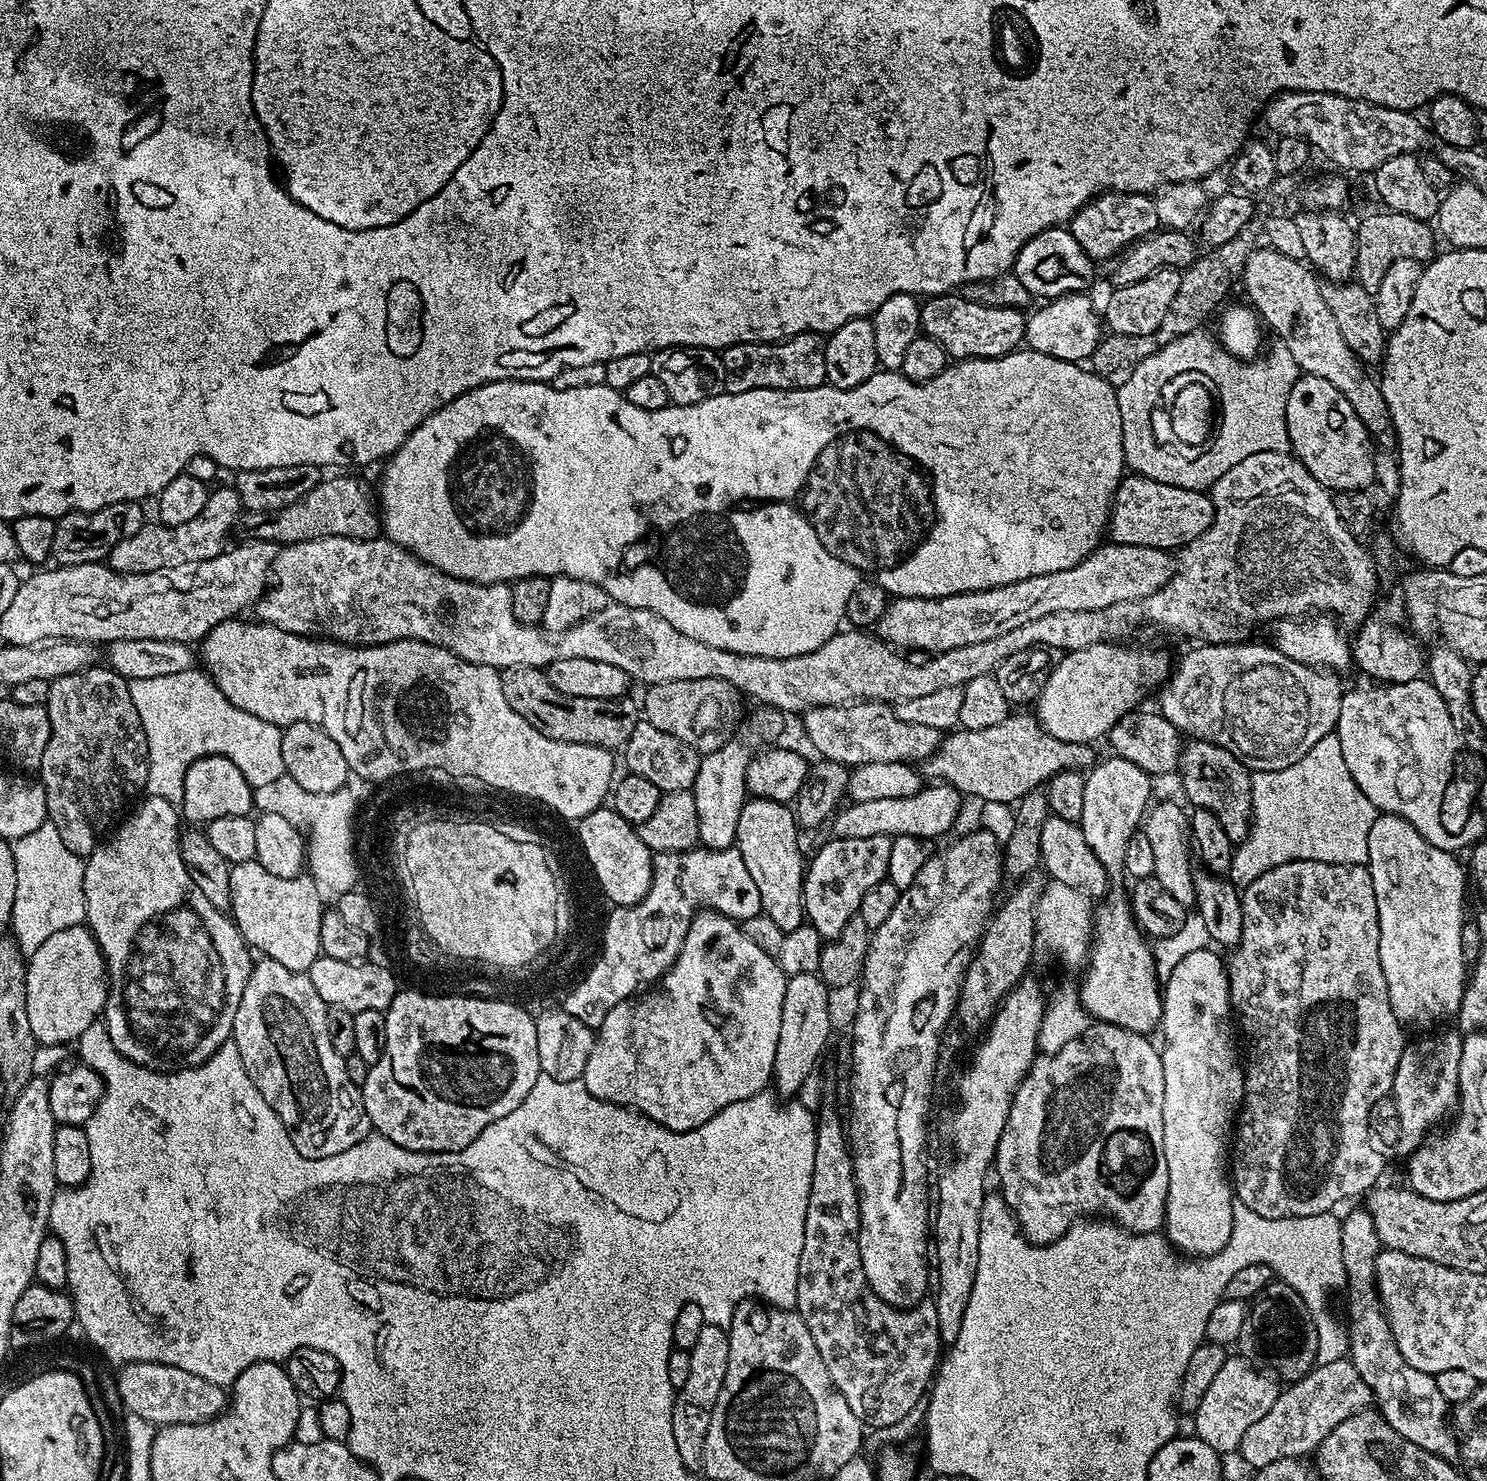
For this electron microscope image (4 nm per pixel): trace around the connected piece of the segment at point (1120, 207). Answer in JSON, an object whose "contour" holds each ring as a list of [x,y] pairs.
{"contour":[[[1105,190],[1078,209],[1070,221],[1070,231],[1074,242],[1078,242],[1078,246],[1082,246],[1082,250],[1094,262],[1108,259],[1111,261],[1119,257],[1128,245],[1141,240],[1143,236],[1148,236],[1159,228],[1155,199],[1151,195],[1140,192]]]}

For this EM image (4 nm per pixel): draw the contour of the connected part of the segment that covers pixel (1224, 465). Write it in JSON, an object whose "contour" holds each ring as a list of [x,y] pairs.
{"contour":[[[1197,330],[1169,344],[1159,345],[1156,351],[1151,352],[1146,358],[1142,358],[1142,362],[1138,362],[1138,366],[1134,366],[1134,374],[1130,374],[1130,378],[1117,391],[1118,410],[1122,414],[1124,462],[1135,475],[1145,476],[1158,482],[1166,482],[1170,486],[1178,486],[1179,488],[1208,490],[1211,489],[1215,480],[1222,478],[1222,474],[1226,474],[1226,470],[1230,470],[1230,466],[1238,466],[1238,462],[1242,462],[1242,458],[1250,458],[1250,454],[1289,451],[1290,441],[1288,423],[1286,422],[1286,406],[1292,385],[1302,375],[1300,367],[1294,362],[1294,354],[1290,354],[1290,350],[1286,350],[1284,344],[1276,342],[1273,343],[1273,348],[1264,357],[1261,355],[1259,358],[1245,362],[1231,356],[1213,337],[1212,340],[1204,333],[1204,330]]]}

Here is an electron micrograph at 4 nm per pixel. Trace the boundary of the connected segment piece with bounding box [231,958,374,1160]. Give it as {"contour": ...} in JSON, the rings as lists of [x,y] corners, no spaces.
{"contour":[[[260,958],[253,963],[252,972],[248,975],[246,990],[242,990],[242,1002],[238,1002],[238,1014],[234,1014],[234,1026],[232,1027],[231,1043],[238,1046],[238,1054],[242,1058],[242,1066],[246,1070],[246,1074],[250,1074],[250,1082],[254,1082],[254,1086],[258,1086],[258,1094],[262,1094],[262,1098],[266,1098],[270,1110],[274,1110],[276,1117],[286,1126],[298,1154],[302,1154],[307,1160],[321,1160],[330,1158],[334,1154],[342,1154],[342,1150],[350,1150],[350,1146],[358,1146],[358,1142],[367,1140],[374,1132],[370,1118],[366,1114],[362,1088],[350,1082],[349,1075],[346,1074],[345,1057],[339,1056],[334,1050],[333,1043],[330,1042],[329,1031],[326,1030],[328,1008],[328,1004],[322,1002],[322,998],[318,998],[318,990],[314,990],[314,982],[310,982],[307,972],[286,970],[286,966],[282,966],[282,962]]]}

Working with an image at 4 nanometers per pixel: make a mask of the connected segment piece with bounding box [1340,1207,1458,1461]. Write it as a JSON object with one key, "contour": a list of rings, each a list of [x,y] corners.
{"contour":[[[1363,1207],[1356,1208],[1348,1217],[1340,1220],[1340,1233],[1342,1234],[1342,1266],[1344,1267],[1343,1279],[1348,1280],[1348,1320],[1352,1325],[1346,1328],[1350,1359],[1354,1370],[1362,1374],[1362,1382],[1370,1386],[1375,1407],[1386,1423],[1389,1424],[1402,1438],[1414,1442],[1419,1446],[1421,1453],[1429,1457],[1441,1456],[1444,1460],[1456,1460],[1458,1456],[1458,1439],[1448,1429],[1448,1411],[1450,1405],[1446,1398],[1438,1391],[1436,1378],[1433,1373],[1414,1370],[1398,1350],[1392,1338],[1392,1331],[1388,1329],[1388,1318],[1384,1315],[1380,1297],[1376,1290],[1376,1259],[1382,1250],[1378,1230],[1374,1230],[1374,1220]]]}

